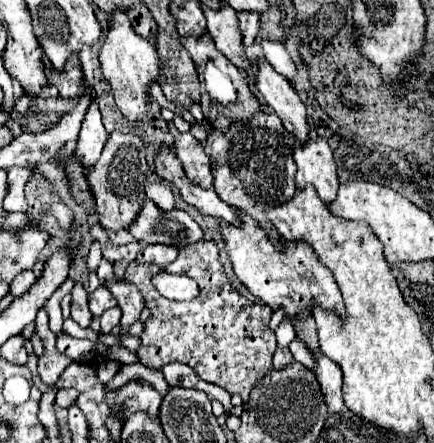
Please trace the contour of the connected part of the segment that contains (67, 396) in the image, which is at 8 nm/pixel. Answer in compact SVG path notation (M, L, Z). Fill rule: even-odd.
M74 388L58 390L54 404L56 404L56 406L60 406L60 408L70 408L70 406L76 402L76 398L78 398L78 392L76 392Z

